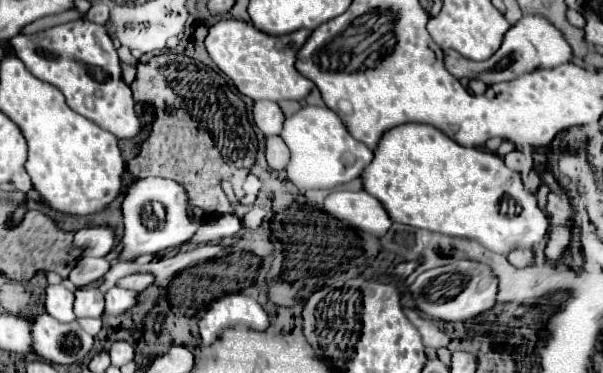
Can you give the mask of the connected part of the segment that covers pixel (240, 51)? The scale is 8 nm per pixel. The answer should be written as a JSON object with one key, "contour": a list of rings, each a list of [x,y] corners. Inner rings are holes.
{"contour":[[[219,20],[209,28],[209,34],[205,38],[205,50],[209,58],[215,62],[215,66],[233,80],[235,88],[251,98],[251,100],[305,100],[305,96],[311,92],[313,82],[305,76],[301,76],[295,66],[295,54],[309,38],[309,30],[301,28],[293,34],[285,36],[269,36],[265,32],[259,32],[253,28],[253,24],[241,22],[241,20]]]}

